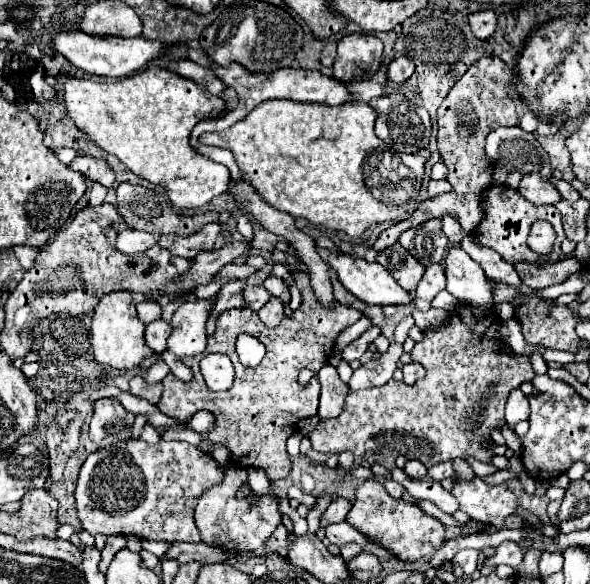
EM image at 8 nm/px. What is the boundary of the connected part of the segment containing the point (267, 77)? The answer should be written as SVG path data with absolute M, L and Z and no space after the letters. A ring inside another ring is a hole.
M211 61L209 69L217 75L217 79L221 79L225 85L231 85L237 93L239 93L239 109L235 109L233 113L227 113L227 117L223 117L221 121L213 121L213 123L205 123L201 121L197 127L194 127L190 136L190 145L195 151L201 155L209 157L211 160L225 165L230 170L230 175L233 180L241 180L241 174L233 154L223 148L213 148L201 145L199 136L205 131L223 131L227 127L231 127L233 123L237 123L239 119L243 119L251 109L255 109L259 103L269 101L269 99L291 99L291 101L317 101L317 103L327 103L327 105L341 105L345 101L351 99L351 95L347 93L345 85L335 81L333 77L327 77L319 71L305 71L305 69L277 69L273 73L251 73L249 69L245 69L239 63L229 63L227 67L221 67L217 63Z

